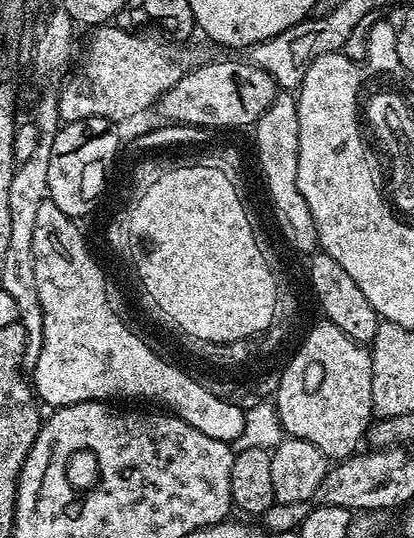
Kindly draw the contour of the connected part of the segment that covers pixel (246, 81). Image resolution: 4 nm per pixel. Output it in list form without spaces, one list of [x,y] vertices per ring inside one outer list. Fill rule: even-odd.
[[[224,59],[221,63],[204,63],[201,67],[193,66],[158,100],[161,120],[169,124],[188,124],[194,127],[213,129],[212,127],[248,127],[251,128],[260,119],[265,109],[278,93],[274,80],[261,67],[253,63],[236,59]]]

